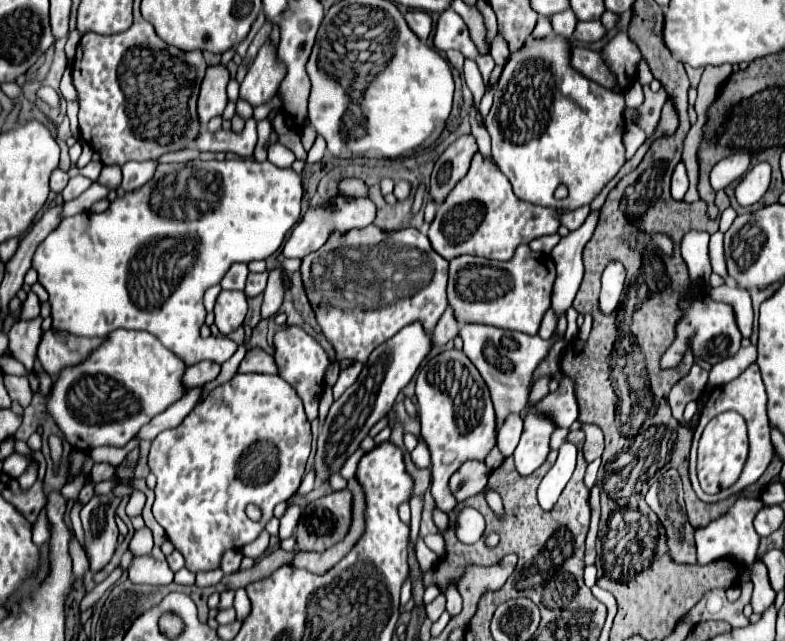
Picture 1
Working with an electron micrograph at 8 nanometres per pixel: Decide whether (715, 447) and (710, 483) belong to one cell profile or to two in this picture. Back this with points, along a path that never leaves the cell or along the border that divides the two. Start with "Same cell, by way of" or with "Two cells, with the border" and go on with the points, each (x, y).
Same cell, by way of (716, 465)

